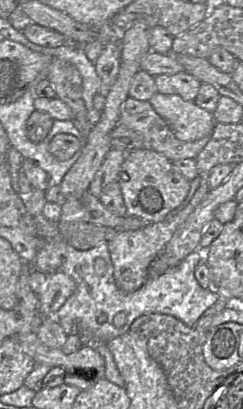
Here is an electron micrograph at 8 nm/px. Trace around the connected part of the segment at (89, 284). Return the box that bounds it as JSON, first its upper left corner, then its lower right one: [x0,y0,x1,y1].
[54,241,218,388]

